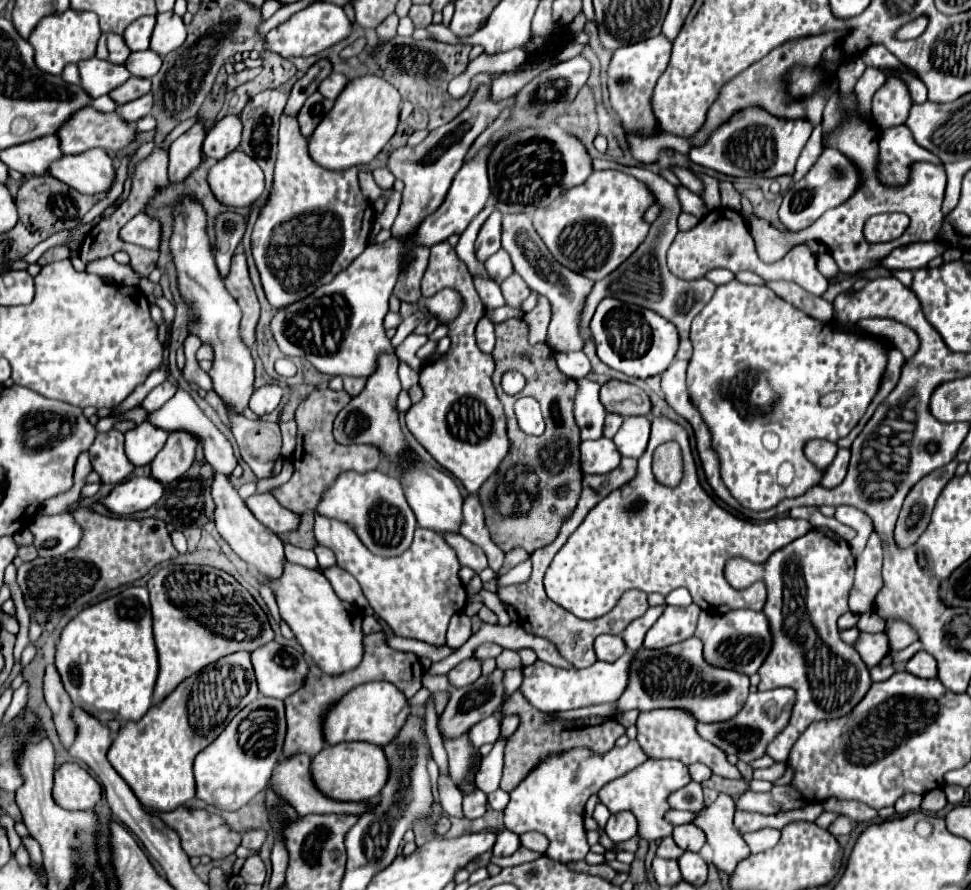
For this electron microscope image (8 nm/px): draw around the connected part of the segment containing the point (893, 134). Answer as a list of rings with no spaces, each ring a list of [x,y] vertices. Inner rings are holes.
[[[893,126],[881,132],[877,168],[881,170],[879,178],[883,184],[905,186],[909,182],[911,166],[915,162],[941,164],[940,159],[933,156],[933,152],[921,148],[913,140],[909,128]]]

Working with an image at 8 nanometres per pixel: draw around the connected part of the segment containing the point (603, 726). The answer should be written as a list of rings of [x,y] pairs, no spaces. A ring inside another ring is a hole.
[[[515,690],[507,698],[501,714],[503,714],[503,718],[515,714],[521,720],[519,728],[507,740],[507,746],[505,746],[505,766],[503,766],[503,778],[499,784],[499,788],[505,792],[511,792],[537,766],[537,762],[549,754],[563,752],[563,750],[577,748],[577,746],[587,746],[593,752],[603,754],[603,752],[609,752],[613,748],[613,744],[619,736],[625,734],[625,728],[615,718],[585,718],[585,724],[575,724],[573,720],[553,718],[551,714],[539,712],[537,708],[533,708],[525,700],[525,696],[521,696],[521,690]]]

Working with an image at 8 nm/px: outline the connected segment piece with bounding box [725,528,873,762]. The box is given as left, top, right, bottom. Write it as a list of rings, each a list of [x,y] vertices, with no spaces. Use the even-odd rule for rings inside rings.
[[[813,528],[777,550],[765,564],[753,564],[745,558],[733,558],[725,564],[725,580],[733,588],[743,590],[757,580],[767,584],[769,598],[763,612],[771,624],[773,650],[759,668],[759,690],[787,686],[797,694],[789,724],[767,748],[767,756],[775,762],[787,762],[791,746],[809,724],[847,716],[873,684],[865,662],[853,646],[839,638],[837,628],[837,618],[849,610],[847,598],[853,576],[855,558],[849,544],[828,528]]]

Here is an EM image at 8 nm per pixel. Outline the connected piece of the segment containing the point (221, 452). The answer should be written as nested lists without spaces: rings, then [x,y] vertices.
[[[179,388],[177,394],[163,406],[159,408],[159,412],[151,412],[147,416],[147,422],[151,422],[153,426],[161,428],[161,430],[167,430],[167,432],[175,432],[175,430],[185,430],[189,432],[191,436],[195,436],[201,444],[203,444],[203,454],[207,456],[207,462],[213,466],[213,470],[217,472],[223,472],[223,474],[231,474],[233,468],[237,466],[237,460],[235,460],[235,454],[233,454],[233,448],[229,444],[229,440],[215,428],[215,424],[199,410],[199,406],[195,404],[195,400],[183,390]]]

